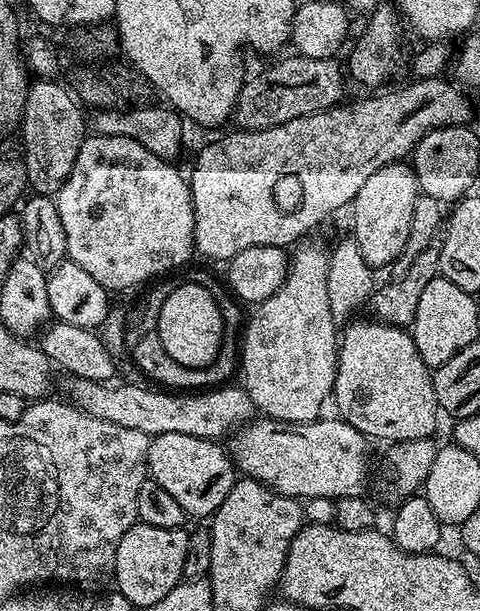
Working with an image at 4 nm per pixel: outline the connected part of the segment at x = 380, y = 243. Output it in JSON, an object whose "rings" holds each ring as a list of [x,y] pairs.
{"rings":[[[406,161],[384,165],[384,169],[376,169],[376,173],[364,181],[352,204],[352,237],[370,267],[386,269],[396,261],[396,257],[400,257],[412,229],[412,213],[419,194],[418,178],[414,175],[413,166]]]}

